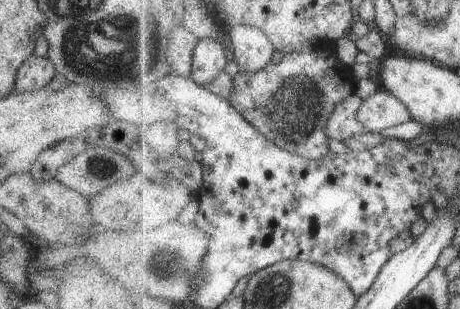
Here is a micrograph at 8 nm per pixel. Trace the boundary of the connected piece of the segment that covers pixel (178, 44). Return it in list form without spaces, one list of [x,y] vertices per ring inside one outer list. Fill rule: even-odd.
[[[178,23],[178,27],[172,29],[170,49],[168,49],[168,57],[166,57],[172,67],[170,69],[172,76],[191,78],[194,49],[198,42],[198,37],[186,29],[183,23]]]

